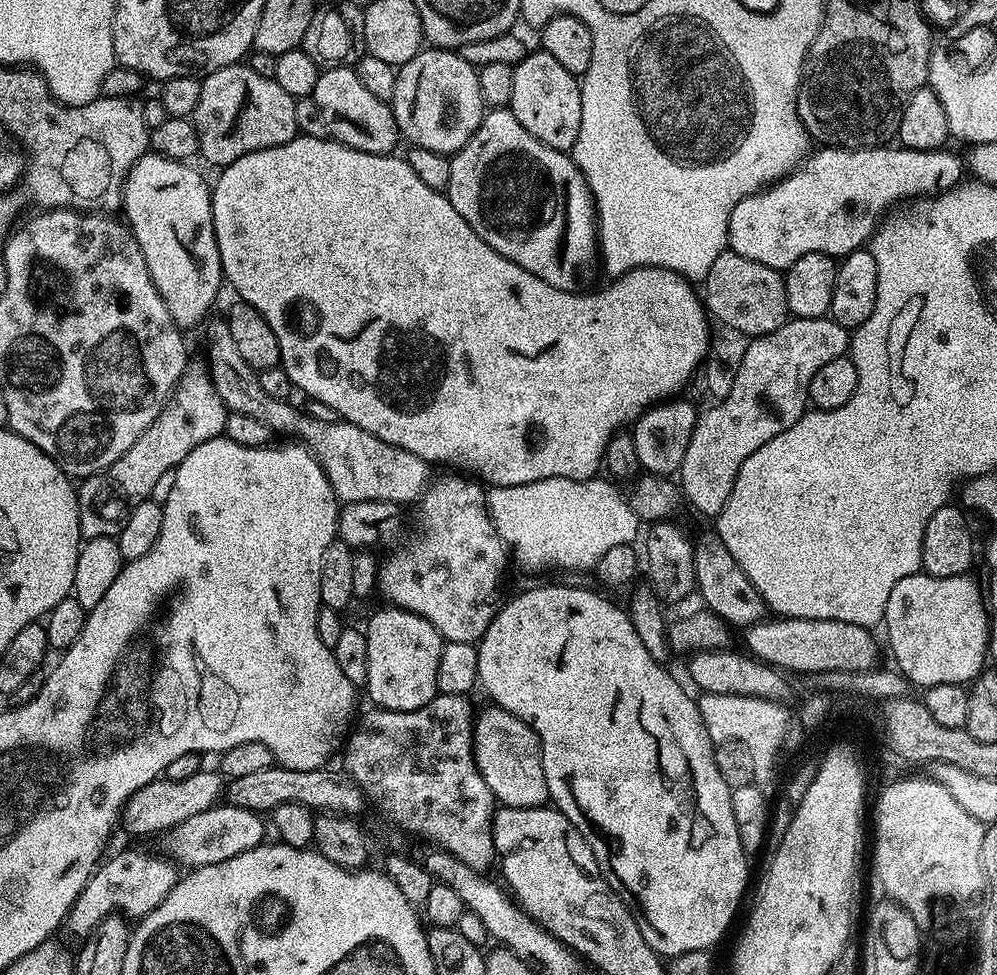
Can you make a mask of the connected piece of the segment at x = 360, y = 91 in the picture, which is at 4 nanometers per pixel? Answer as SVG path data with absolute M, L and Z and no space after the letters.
M355 67L324 68L311 95L318 102L322 114L326 117L326 126L330 126L330 137L340 144L350 146L354 150L362 150L366 154L388 154L393 151L396 143L401 143L400 127L392 113L389 101L374 98L366 86L362 86L362 78L358 78Z

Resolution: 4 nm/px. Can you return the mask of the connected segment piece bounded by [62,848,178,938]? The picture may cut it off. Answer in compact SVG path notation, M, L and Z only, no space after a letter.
M132 848L129 852L110 856L97 867L84 889L78 894L74 906L63 922L63 935L87 938L107 916L113 914L123 914L128 918L149 916L163 902L166 894L170 894L177 882L177 865L167 855L155 856L152 852Z

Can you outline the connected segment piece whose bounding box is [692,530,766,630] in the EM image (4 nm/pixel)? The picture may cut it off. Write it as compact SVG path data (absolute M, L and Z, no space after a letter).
M715 530L695 533L692 541L694 550L694 574L696 575L696 592L704 599L703 607L713 612L725 624L747 630L752 624L759 624L766 616L766 605L762 594L754 590L754 582L746 578L742 566L734 562L734 554L726 550L720 533Z

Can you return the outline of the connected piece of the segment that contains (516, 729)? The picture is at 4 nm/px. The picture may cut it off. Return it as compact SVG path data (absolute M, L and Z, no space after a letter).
M495 706L479 709L472 730L472 753L486 786L506 808L542 808L549 803L546 774L542 770L540 740L526 722Z

